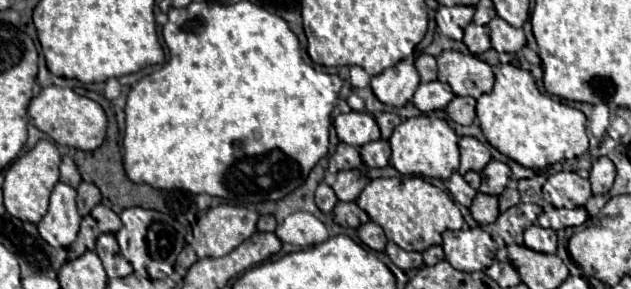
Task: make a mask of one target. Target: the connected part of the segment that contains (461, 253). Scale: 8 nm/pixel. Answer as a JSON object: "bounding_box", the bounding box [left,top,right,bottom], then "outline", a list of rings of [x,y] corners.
{"bounding_box":[442,226,496,271],"outline":[[[482,226],[468,227],[460,231],[446,231],[442,249],[446,261],[458,271],[484,271],[494,263],[496,243]]]}

